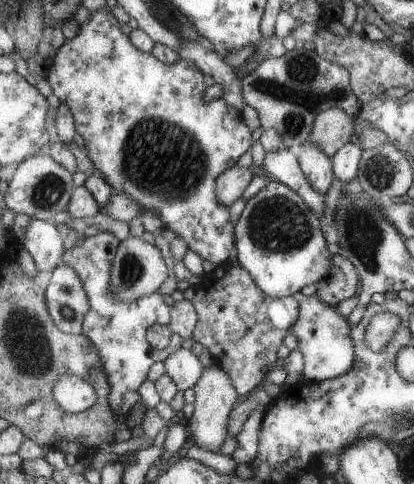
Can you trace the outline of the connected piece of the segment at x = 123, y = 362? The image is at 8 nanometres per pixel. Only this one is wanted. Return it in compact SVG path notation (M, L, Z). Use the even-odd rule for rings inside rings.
M102 232L84 239L81 245L67 250L63 264L75 267L84 279L92 306L84 323L83 334L89 336L100 349L102 362L112 385L109 396L111 407L116 413L122 414L119 420L126 423L122 424L123 427L127 427L129 413L134 410L138 402L143 402L140 386L149 379L152 367L157 362L167 361L177 350L180 350L181 346L184 346L185 338L178 333L173 333L171 343L164 350L154 348L148 340L148 332L156 324L171 326L173 307L168 306L161 291L142 297L139 301L118 300L111 289L111 278L115 258L123 240L112 232Z

